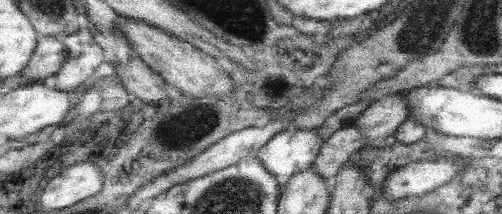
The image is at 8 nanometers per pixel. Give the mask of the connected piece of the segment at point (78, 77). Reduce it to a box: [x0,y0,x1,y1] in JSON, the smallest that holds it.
[57,26,107,92]

